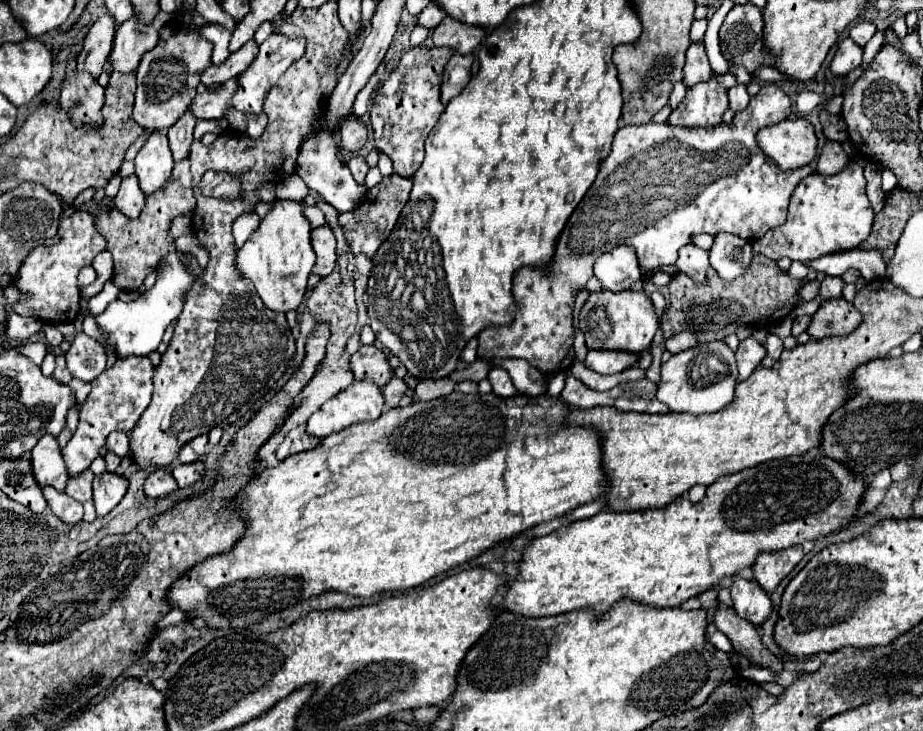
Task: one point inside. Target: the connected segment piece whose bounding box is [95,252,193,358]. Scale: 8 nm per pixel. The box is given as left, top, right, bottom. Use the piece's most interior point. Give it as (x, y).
(135, 328)

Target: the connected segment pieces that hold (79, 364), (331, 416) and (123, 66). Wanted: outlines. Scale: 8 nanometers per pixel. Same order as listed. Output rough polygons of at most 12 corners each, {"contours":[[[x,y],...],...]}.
{"contours":[[[83,332],[65,358],[73,378],[105,370],[105,348]],[[353,382],[307,420],[325,438],[377,420],[385,400],[373,382]],[[159,12],[141,26],[135,16],[115,32],[111,68],[135,72],[157,46],[159,30],[173,16]]]}

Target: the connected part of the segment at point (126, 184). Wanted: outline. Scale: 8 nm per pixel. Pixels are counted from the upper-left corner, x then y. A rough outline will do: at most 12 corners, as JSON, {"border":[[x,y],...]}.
{"border":[[135,174],[123,178],[113,204],[127,218],[145,206]]}

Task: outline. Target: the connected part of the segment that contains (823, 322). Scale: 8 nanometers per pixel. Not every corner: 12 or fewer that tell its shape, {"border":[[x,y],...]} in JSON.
{"border":[[843,296],[813,314],[811,338],[843,336],[863,320]]}

